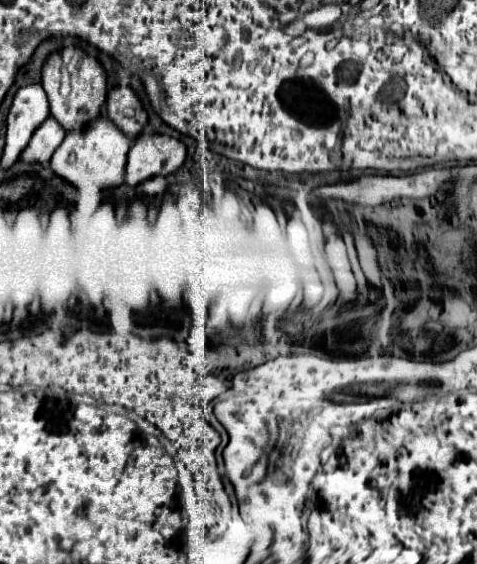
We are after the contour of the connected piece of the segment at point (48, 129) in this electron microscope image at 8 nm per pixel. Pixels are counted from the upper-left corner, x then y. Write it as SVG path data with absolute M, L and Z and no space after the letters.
M48 115L40 123L40 127L32 133L26 149L22 151L22 159L32 163L48 161L54 149L62 143L62 139L64 139L64 127L60 127L60 123L52 115Z

